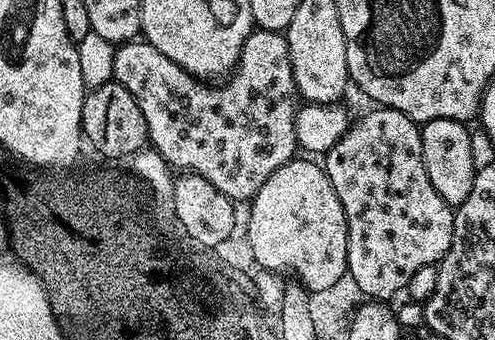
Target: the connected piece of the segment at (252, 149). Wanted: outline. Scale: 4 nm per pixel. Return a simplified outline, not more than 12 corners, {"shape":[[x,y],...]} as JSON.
{"shape":[[256,28],[222,83],[145,39],[115,50],[172,170],[251,198],[296,156],[283,33]]}

